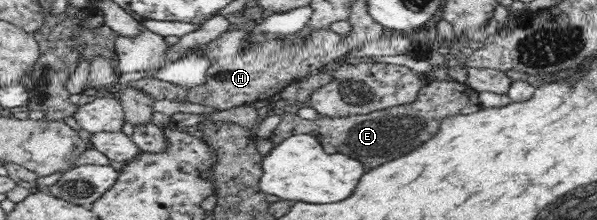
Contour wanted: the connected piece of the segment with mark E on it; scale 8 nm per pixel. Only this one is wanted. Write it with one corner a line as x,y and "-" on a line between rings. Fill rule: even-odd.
455,80
442,82
430,81
419,92
417,100
409,104
384,108
381,112
370,112
366,115
346,117
319,117
317,120
305,120
297,113
282,112
281,121
269,136
273,146
283,142
291,135
311,134
317,137
325,152
341,152
345,156
354,157
367,168
375,168
383,162
395,160
403,153
411,152
423,142
427,142
435,132
439,123
450,116
468,115
483,108
479,94
467,84

